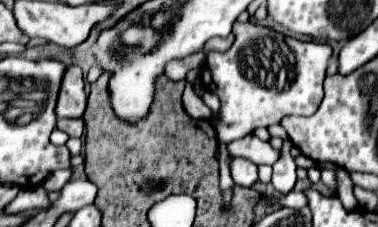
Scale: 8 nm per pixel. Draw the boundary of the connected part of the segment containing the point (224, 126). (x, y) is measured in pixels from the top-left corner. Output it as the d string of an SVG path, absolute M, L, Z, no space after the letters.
M235 22L233 34L233 46L223 54L211 52L205 62L205 72L213 80L215 94L221 100L219 124L215 126L221 142L243 138L259 126L279 124L289 114L311 116L317 112L323 98L327 62L333 56L329 44L299 42L251 22Z

